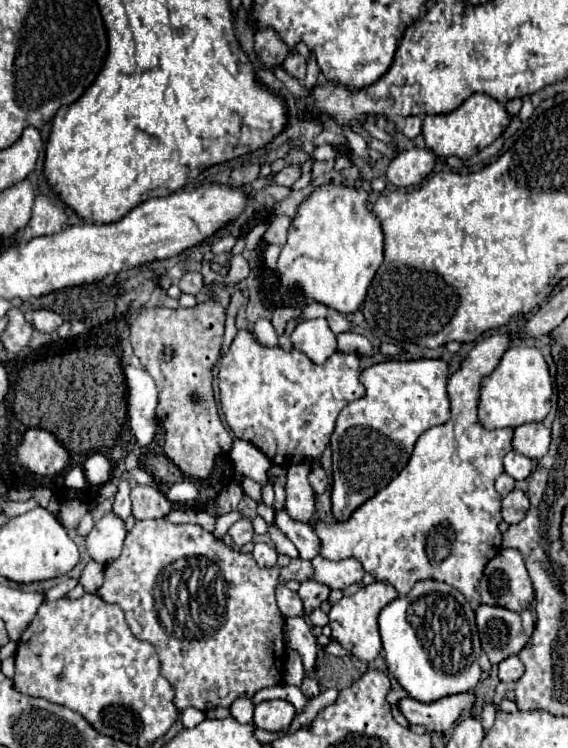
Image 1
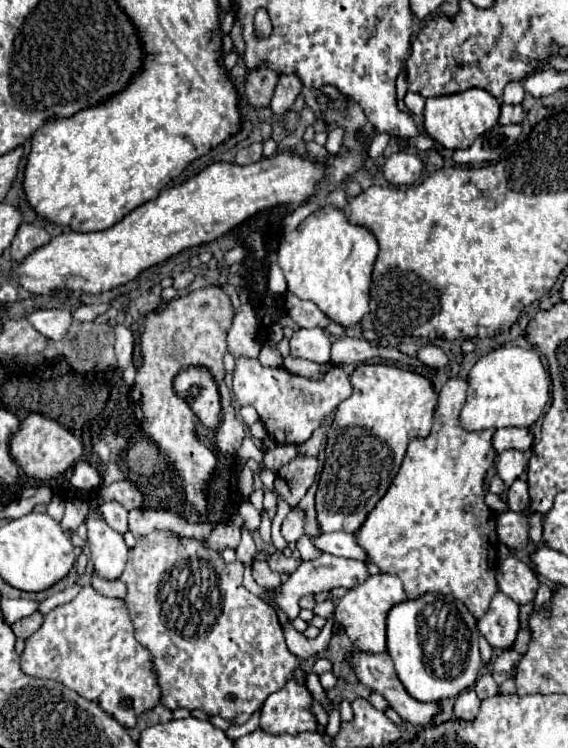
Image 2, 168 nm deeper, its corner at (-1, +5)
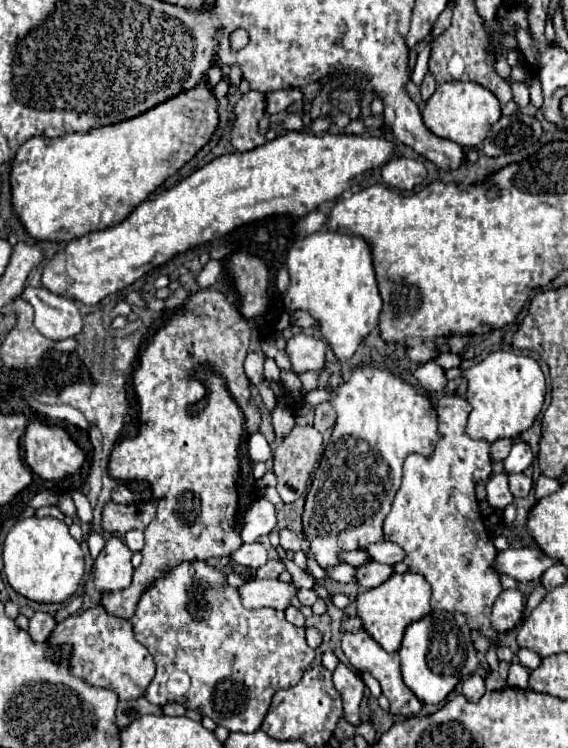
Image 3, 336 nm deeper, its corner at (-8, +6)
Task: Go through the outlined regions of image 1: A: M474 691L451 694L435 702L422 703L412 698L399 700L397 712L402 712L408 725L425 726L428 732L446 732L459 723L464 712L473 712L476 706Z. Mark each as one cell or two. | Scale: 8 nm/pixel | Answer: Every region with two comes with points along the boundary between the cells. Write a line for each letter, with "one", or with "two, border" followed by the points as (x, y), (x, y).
A: one

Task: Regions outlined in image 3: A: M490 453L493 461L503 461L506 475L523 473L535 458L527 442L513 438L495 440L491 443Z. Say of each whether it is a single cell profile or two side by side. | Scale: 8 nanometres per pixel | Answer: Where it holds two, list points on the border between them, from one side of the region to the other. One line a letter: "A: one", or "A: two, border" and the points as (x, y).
A: two, border (516, 440), (511, 445), (503, 461)

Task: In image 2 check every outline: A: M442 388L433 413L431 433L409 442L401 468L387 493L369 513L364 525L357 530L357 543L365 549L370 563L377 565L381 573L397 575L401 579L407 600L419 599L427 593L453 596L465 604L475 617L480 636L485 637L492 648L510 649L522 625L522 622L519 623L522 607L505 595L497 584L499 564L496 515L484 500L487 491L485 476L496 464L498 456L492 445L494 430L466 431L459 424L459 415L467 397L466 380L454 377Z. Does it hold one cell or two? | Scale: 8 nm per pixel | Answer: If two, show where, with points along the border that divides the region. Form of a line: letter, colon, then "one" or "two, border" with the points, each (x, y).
A: two, border (499, 589), (490, 600), (485, 614), (477, 620)

